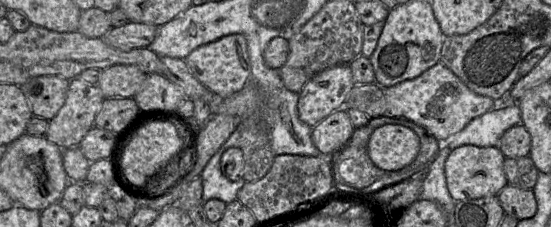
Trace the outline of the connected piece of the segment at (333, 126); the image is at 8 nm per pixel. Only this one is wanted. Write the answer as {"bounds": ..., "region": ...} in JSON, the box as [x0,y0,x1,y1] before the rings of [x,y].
{"bounds":[311,109,355,155],"region":[[[338,109],[312,128],[311,138],[322,155],[338,155],[350,143],[355,127],[347,110]]]}

